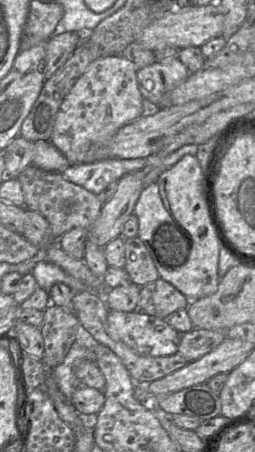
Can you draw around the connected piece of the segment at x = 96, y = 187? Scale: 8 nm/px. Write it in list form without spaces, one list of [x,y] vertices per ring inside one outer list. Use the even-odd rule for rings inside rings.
[[[148,157],[133,159],[107,158],[92,163],[70,164],[61,174],[63,178],[94,193],[101,193],[106,186],[124,175],[140,171],[148,165]]]

